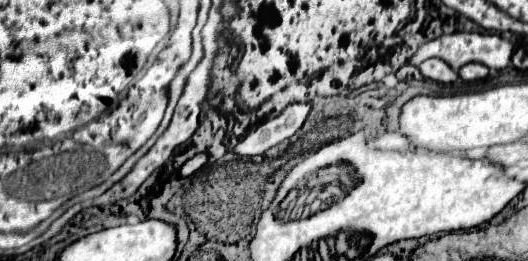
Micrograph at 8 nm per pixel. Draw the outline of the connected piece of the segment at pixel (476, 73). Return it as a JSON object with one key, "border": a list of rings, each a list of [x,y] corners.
{"border":[[[466,64],[458,70],[458,76],[464,82],[476,82],[476,80],[484,80],[488,76],[488,68],[484,64]]]}

